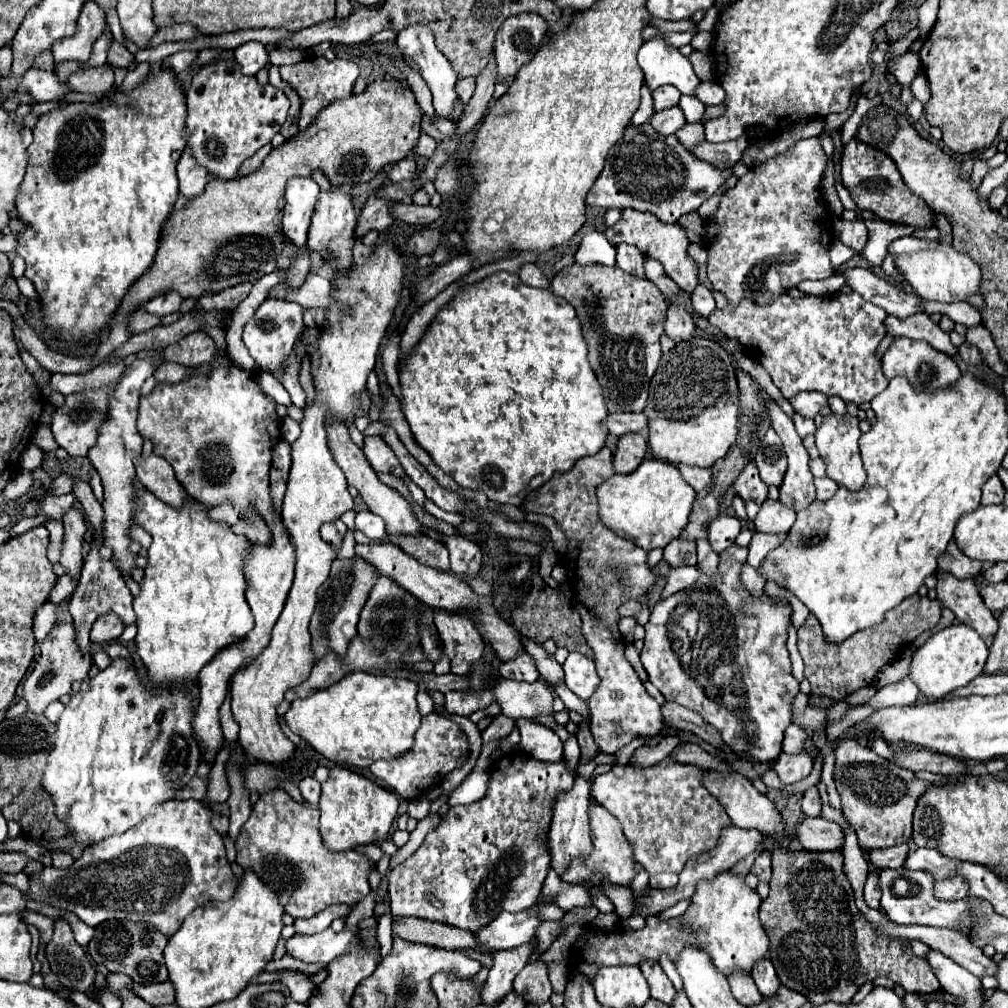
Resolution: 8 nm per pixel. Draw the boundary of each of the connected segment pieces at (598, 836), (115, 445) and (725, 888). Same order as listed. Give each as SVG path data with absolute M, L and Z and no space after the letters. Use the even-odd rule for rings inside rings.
M591 802L589 806L589 826L591 826L591 842L593 842L593 852L589 856L577 856L571 860L569 868L565 874L561 874L561 880L567 884L581 884L587 886L589 892L605 892L605 884L609 886L631 886L635 878L635 856L633 848L627 842L623 828L619 820L601 804Z
M137 358L131 366L127 366L123 378L119 380L119 384L115 386L115 390L109 394L109 412L107 412L107 420L99 426L97 430L97 444L95 450L91 448L87 458L93 462L93 466L97 468L97 472L101 474L103 480L103 528L105 528L105 546L109 546L113 550L113 560L117 564L117 570L123 576L131 576L131 572L137 568L135 566L135 558L137 554L129 552L129 530L133 526L133 516L135 516L135 458L141 452L143 446L143 438L135 428L135 420L137 420L137 402L141 398L141 384L147 380L147 376L151 376L155 372L155 364L151 364L149 360L141 360Z
M731 872L717 874L713 880L705 882L701 880L697 884L697 892L693 896L691 906L687 912L679 918L661 920L657 914L647 916L647 924L641 930L619 930L619 932L601 932L593 928L583 930L583 934L573 944L573 956L571 956L571 972L585 976L589 982L597 976L599 968L603 966L625 966L633 964L639 966L641 962L659 962L661 954L667 954L671 962L675 962L677 952L681 952L685 946L697 946L705 950L711 956L713 966L729 976L731 972L743 970L751 972L753 964L767 956L769 950L769 938L759 922L759 904L761 898L755 890L747 888L745 876L735 876Z

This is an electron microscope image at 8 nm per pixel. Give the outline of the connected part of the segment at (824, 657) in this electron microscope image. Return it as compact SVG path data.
M913 594L901 602L901 606L889 610L885 614L885 622L853 634L853 638L847 638L841 646L825 646L825 636L821 634L821 624L817 618L809 616L805 624L797 630L799 634L799 654L805 662L805 678L811 684L811 694L829 698L833 702L845 700L851 692L863 686L871 686L877 672L889 664L899 650L909 646L919 634L931 630L941 618L941 602L929 600L927 596Z

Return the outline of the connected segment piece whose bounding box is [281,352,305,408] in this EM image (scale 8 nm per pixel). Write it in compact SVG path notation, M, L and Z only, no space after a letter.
M293 352L293 354L289 356L289 362L285 364L281 382L283 382L285 390L289 392L293 404L295 404L297 408L305 408L305 392L303 392L303 388L301 388L301 384L299 384L299 374L297 374L297 370L299 370L299 360L297 360L297 356L295 356L295 352Z

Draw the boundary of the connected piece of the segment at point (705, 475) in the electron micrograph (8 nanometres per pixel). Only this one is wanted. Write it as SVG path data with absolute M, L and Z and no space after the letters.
M677 464L677 470L685 478L687 484L693 486L695 492L707 488L711 484L711 470L709 468L697 468L697 466L687 466L687 464Z

